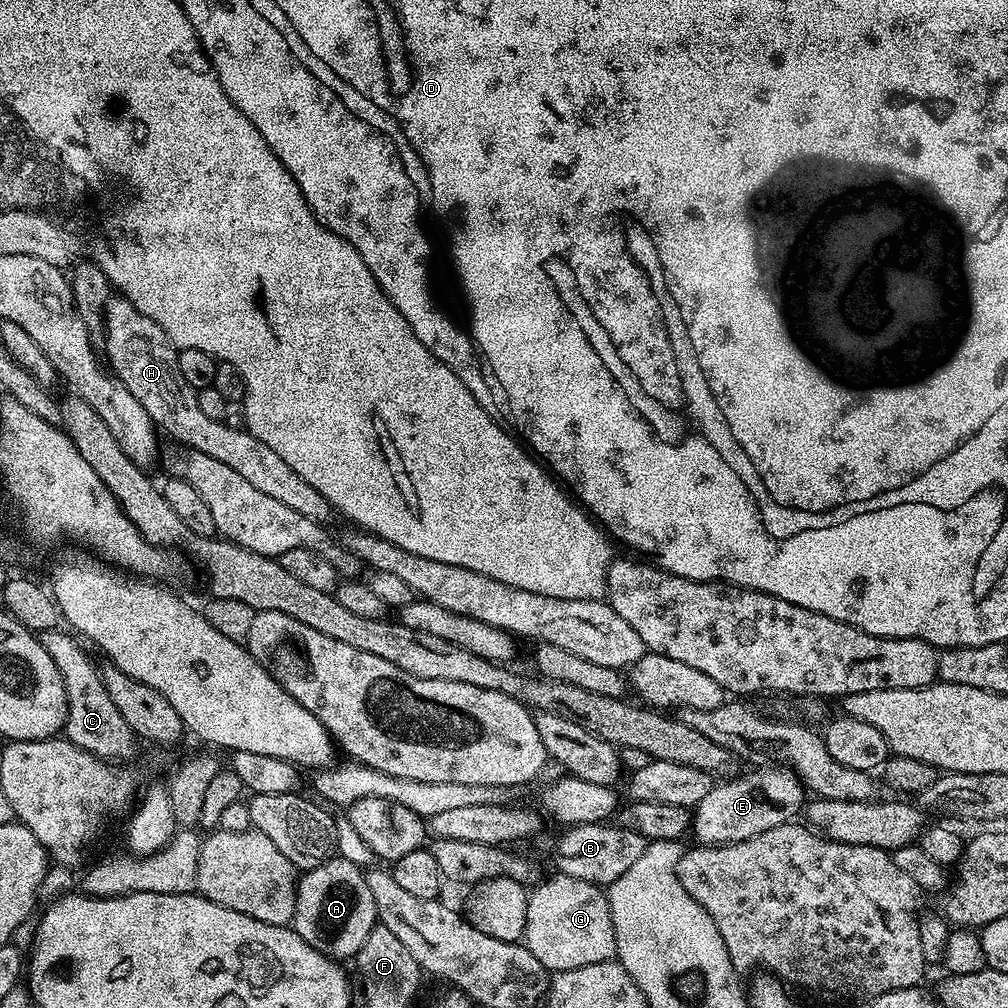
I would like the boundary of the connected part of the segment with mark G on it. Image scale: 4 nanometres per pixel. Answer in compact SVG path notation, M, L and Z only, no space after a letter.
M557 871L556 876L548 876L536 889L528 892L528 905L526 906L526 926L523 934L522 943L528 948L538 962L541 963L544 969L549 973L555 974L558 972L565 972L566 970L578 970L582 966L594 966L598 962L606 962L613 959L616 954L616 939L614 938L614 922L610 918L610 906L608 905L608 898L605 889L598 884L591 884L590 882L582 882L582 878L570 878L565 872Z

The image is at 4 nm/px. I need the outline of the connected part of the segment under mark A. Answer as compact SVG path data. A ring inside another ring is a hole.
M333 858L325 864L316 868L307 869L299 877L296 885L296 909L292 915L291 927L303 938L307 944L314 946L330 960L337 962L351 961L356 952L366 942L370 930L378 923L374 896L370 894L370 887L367 886L365 869L360 869L352 860L340 860Z

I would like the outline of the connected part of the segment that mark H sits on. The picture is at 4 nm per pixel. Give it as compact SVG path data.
M113 294L108 297L108 304L104 307L104 352L107 367L113 376L117 376L142 402L146 414L150 414L153 424L161 433L164 432L177 444L185 444L187 448L202 450L202 454L210 454L210 458L218 458L225 466L246 482L251 482L261 494L267 494L277 502L290 506L290 510L298 510L298 514L306 514L306 518L327 521L330 505L318 490L309 482L307 476L294 474L274 450L266 442L254 438L251 431L243 427L231 428L224 420L209 418L198 407L197 389L191 388L182 378L182 370L178 370L177 349L168 335L142 310L135 308L123 294Z

